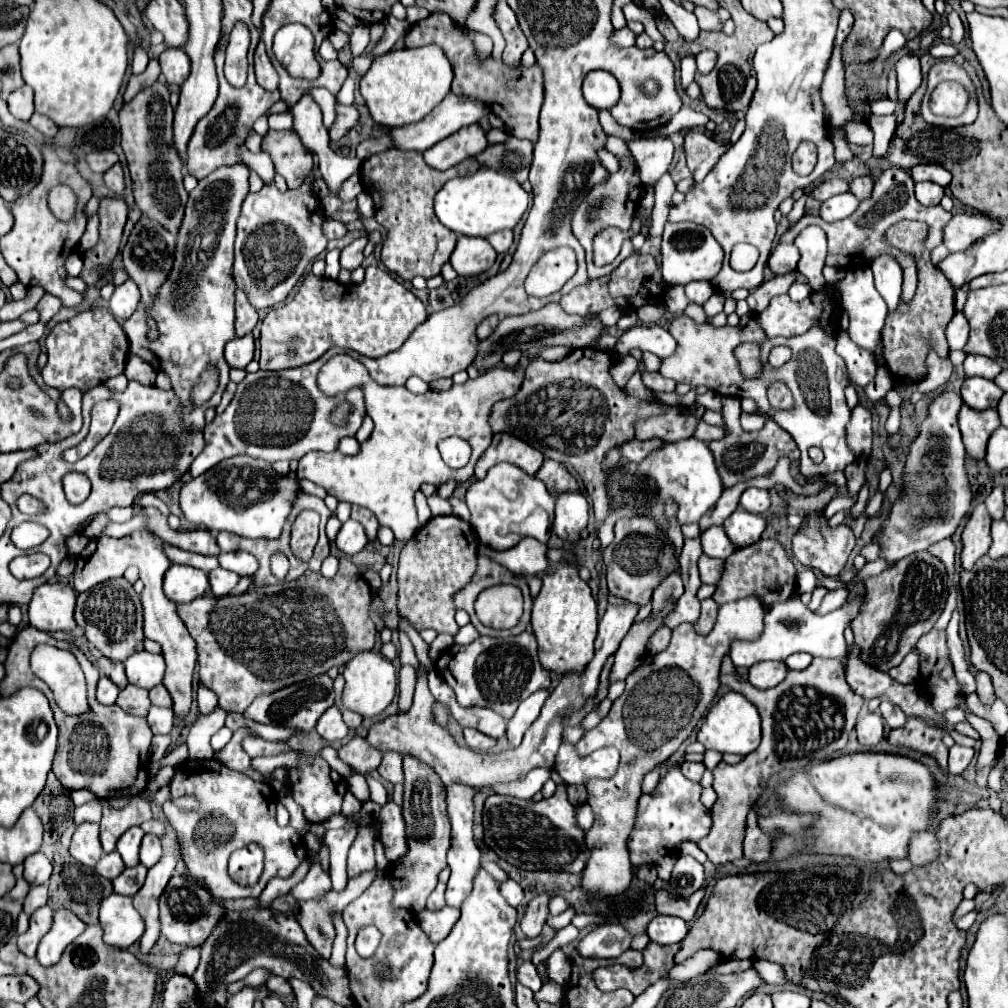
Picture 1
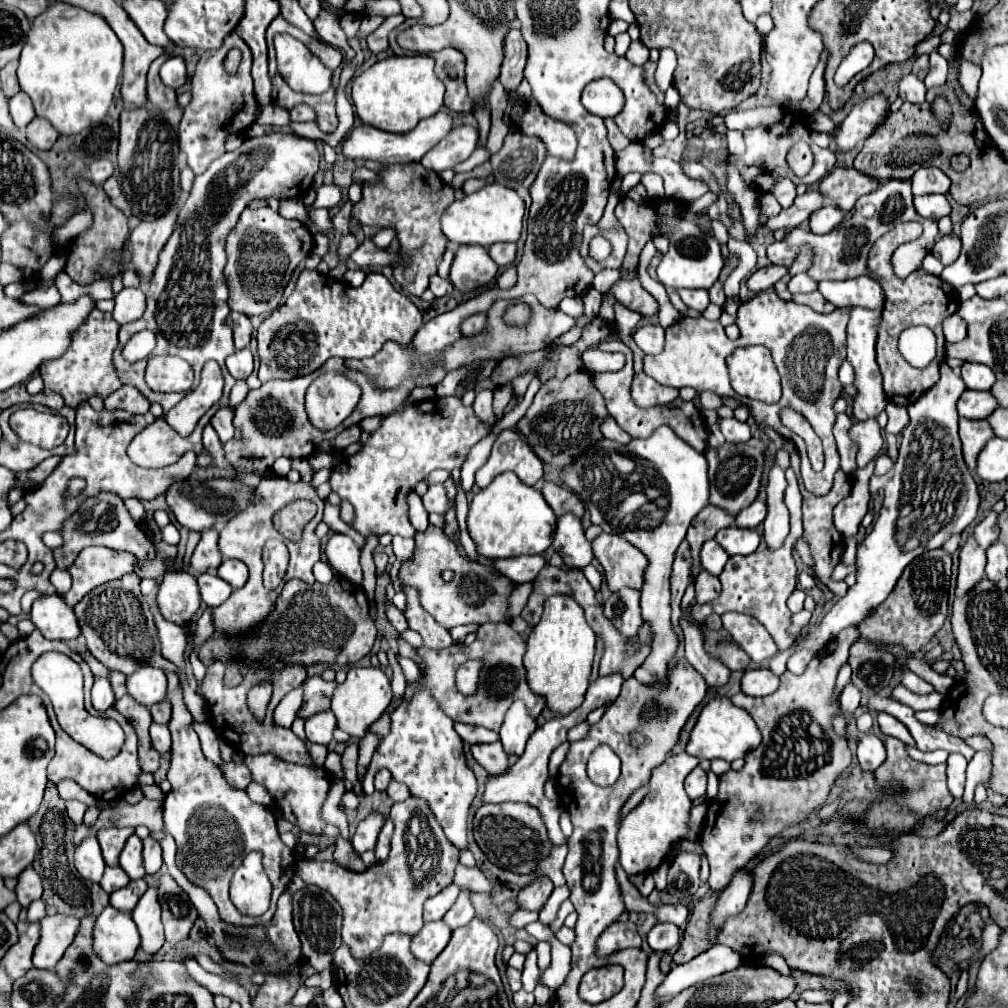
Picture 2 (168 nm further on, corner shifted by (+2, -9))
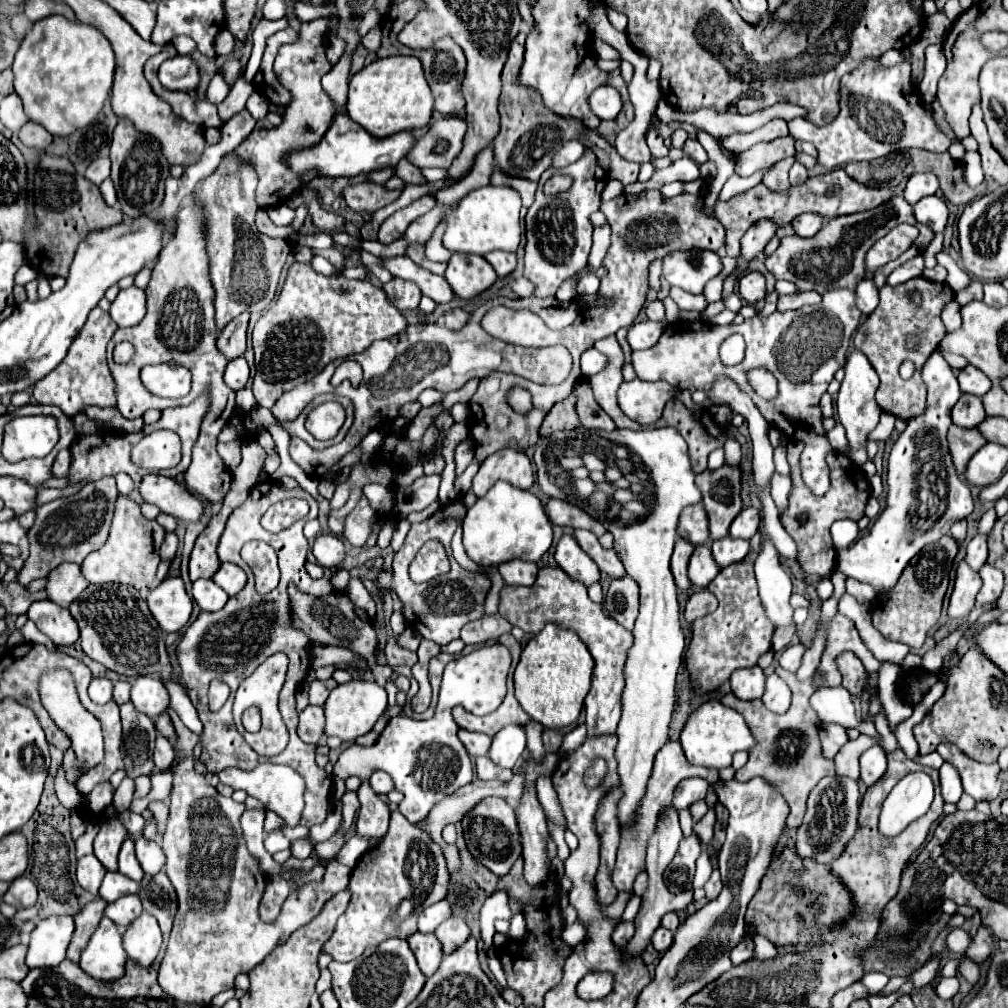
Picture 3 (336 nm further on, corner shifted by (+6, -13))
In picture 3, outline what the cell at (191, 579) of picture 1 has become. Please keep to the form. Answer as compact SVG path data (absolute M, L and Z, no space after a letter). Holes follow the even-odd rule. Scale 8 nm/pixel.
M166 578L162 584L158 584L154 590L150 590L148 594L148 608L152 612L152 616L156 618L156 622L160 624L160 628L164 632L178 632L184 628L184 624L190 620L190 614L192 614L192 600L190 596L186 594L186 588L184 588L184 582L182 578Z

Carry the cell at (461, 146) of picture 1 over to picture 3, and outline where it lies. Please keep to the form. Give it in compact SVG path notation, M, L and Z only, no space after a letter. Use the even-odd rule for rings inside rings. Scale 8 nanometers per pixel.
M448 116L430 126L430 130L418 140L418 146L410 150L408 160L418 168L448 168L452 160L462 152L462 140L466 134L466 122L458 116Z

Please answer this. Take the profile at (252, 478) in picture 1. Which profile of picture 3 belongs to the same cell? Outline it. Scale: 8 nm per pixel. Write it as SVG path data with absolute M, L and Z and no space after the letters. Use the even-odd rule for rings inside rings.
M148 474L140 484L144 502L154 504L160 512L166 512L182 522L198 522L204 514L204 504L178 478L166 478L160 474Z

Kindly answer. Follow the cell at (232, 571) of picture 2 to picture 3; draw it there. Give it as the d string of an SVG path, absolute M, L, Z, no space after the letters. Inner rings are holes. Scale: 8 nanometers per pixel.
M222 564L212 578L228 596L236 596L246 586L246 574L238 564Z

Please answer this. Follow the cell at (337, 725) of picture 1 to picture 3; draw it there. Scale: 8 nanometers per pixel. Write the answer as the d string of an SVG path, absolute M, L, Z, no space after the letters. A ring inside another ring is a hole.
M308 706L302 714L300 714L300 724L298 724L298 736L306 742L306 744L318 744L320 738L324 736L324 710L322 706Z

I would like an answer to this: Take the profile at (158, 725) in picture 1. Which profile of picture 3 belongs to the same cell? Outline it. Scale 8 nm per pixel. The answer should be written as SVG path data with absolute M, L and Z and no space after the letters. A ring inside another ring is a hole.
M158 734L156 738L156 746L154 746L154 764L160 768L160 770L166 770L174 760L174 750L170 746L170 742Z

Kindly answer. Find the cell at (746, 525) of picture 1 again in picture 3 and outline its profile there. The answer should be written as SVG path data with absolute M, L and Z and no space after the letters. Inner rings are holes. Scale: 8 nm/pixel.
M724 536L724 538L712 542L712 554L720 568L726 568L728 564L744 560L748 550L750 550L748 540L740 540L740 538L732 538L732 536Z

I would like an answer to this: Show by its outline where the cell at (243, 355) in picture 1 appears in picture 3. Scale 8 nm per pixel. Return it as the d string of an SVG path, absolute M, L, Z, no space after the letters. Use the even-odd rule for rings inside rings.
M240 356L240 358L234 358L234 360L228 362L226 372L224 372L224 382L226 382L232 390L240 390L240 388L246 386L248 374L250 374L248 362L246 362L244 356Z

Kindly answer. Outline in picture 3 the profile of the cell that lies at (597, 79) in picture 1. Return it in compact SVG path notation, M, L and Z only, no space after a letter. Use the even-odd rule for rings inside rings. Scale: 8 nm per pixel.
M600 86L600 88L596 88L590 94L588 104L590 104L590 110L600 120L614 120L618 116L618 112L622 110L620 94L612 86Z

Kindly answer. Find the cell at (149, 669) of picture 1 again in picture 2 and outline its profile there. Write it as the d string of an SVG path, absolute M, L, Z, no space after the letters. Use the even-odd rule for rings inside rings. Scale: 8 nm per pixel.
M138 668L128 676L128 694L148 708L154 702L162 702L166 698L166 674L160 668Z

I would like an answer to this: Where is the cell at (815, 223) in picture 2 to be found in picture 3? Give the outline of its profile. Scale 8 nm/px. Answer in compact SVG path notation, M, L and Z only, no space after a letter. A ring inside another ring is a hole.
M800 214L792 220L792 226L794 226L798 236L810 238L810 236L820 232L820 228L824 226L824 218L818 214Z

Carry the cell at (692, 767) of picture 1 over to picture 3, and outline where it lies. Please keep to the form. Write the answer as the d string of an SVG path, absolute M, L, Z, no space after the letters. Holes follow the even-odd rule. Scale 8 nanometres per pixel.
M686 778L674 790L674 808L690 808L694 802L706 798L710 784L704 778Z

